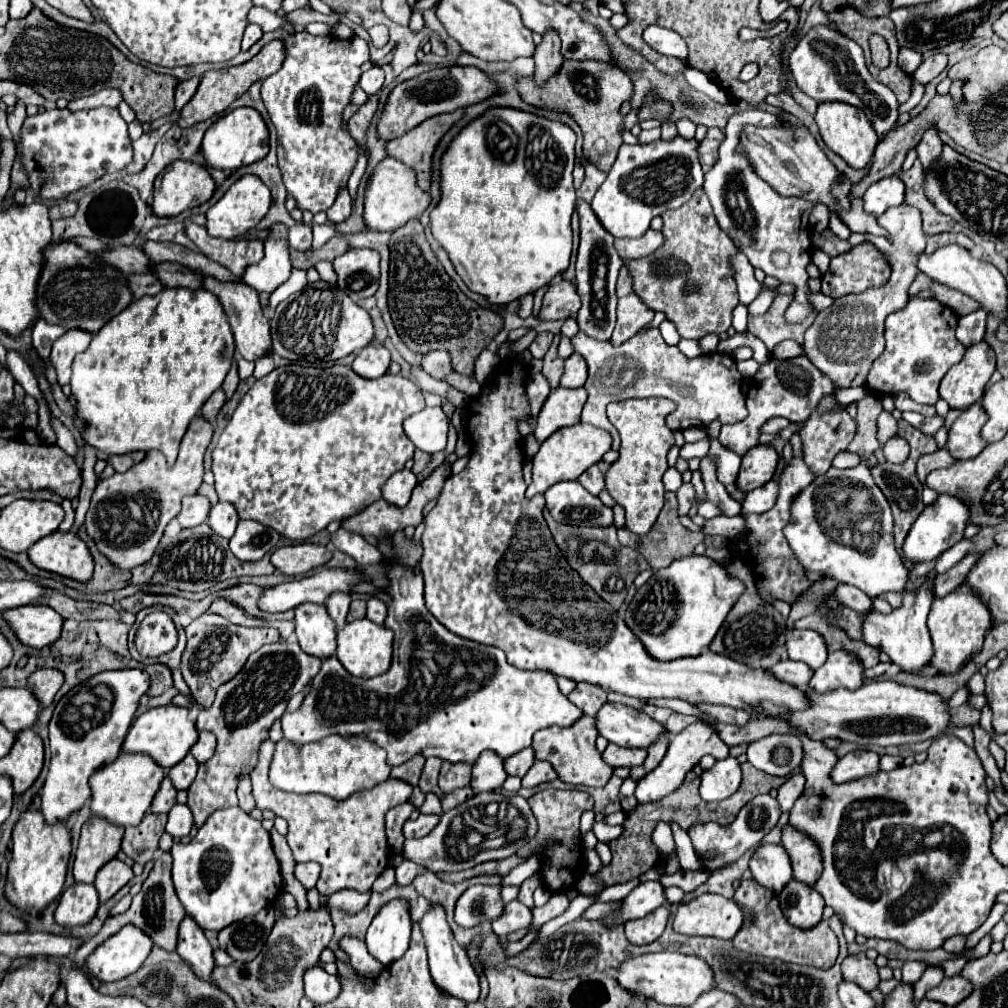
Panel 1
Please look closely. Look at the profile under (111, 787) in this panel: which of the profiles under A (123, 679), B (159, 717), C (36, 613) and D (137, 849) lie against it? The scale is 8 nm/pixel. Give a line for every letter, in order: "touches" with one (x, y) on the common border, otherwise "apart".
A: touches (95, 771)
B: touches (145, 755)
C: apart
D: touches (139, 823)

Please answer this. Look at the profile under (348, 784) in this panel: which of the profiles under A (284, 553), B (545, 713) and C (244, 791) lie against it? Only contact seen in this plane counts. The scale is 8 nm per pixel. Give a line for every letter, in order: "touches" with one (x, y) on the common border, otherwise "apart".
A: apart
B: touches (344, 735)
C: apart

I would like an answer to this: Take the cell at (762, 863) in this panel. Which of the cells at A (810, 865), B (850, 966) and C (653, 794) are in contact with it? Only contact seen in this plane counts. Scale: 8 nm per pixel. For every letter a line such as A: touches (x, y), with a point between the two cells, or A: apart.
A: touches (789, 858)
B: apart
C: apart

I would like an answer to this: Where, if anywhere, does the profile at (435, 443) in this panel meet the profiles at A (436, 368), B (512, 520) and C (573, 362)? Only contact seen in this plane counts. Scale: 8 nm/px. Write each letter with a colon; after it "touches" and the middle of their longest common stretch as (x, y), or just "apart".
A: apart
B: apart
C: apart

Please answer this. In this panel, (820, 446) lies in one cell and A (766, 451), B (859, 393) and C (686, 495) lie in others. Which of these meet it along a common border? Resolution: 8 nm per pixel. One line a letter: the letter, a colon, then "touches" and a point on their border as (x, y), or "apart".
A: apart
B: touches (837, 400)
C: apart

